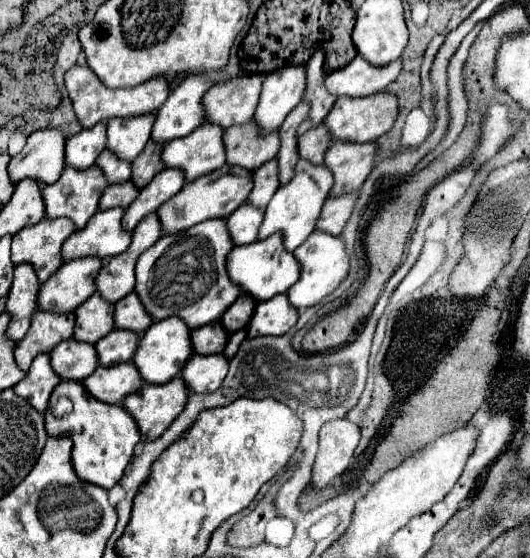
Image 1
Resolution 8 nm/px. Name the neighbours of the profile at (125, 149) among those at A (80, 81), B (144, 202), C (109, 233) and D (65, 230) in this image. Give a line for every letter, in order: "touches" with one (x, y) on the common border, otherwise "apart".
A: touches (130, 116)
B: apart
C: apart
D: apart

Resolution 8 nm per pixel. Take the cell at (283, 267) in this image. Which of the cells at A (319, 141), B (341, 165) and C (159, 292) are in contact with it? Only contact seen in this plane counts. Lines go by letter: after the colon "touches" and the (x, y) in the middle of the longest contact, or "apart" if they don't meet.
A: apart
B: apart
C: touches (227, 270)

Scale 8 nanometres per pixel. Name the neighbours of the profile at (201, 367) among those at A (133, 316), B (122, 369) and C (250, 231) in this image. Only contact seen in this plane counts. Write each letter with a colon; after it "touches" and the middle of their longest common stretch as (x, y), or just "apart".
A: apart
B: apart
C: apart

